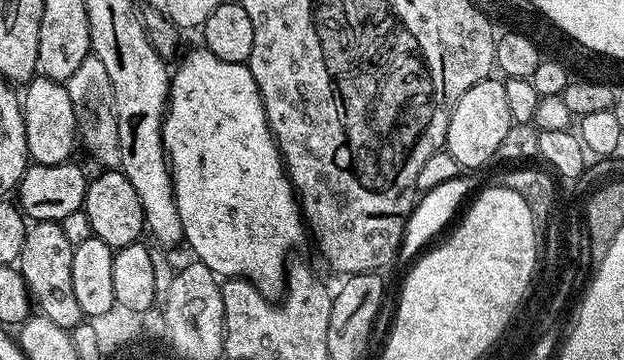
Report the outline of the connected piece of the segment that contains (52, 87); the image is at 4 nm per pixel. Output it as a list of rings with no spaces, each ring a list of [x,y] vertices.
[[[38,74],[25,85],[21,97],[22,117],[25,134],[28,138],[28,150],[31,161],[35,164],[60,164],[69,161],[74,155],[74,144],[79,143],[80,133],[76,110],[72,106],[72,98],[68,98],[65,83]]]

